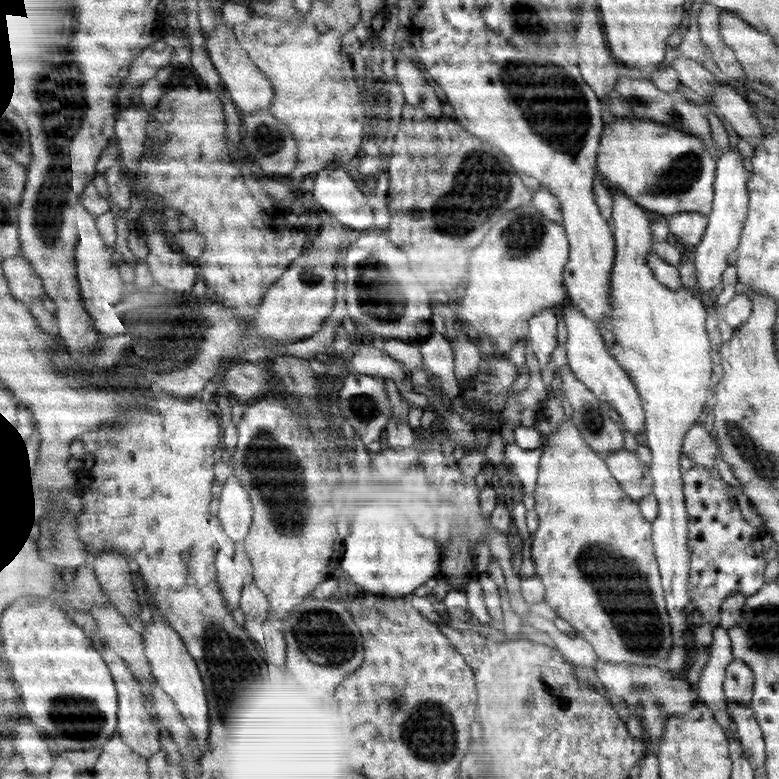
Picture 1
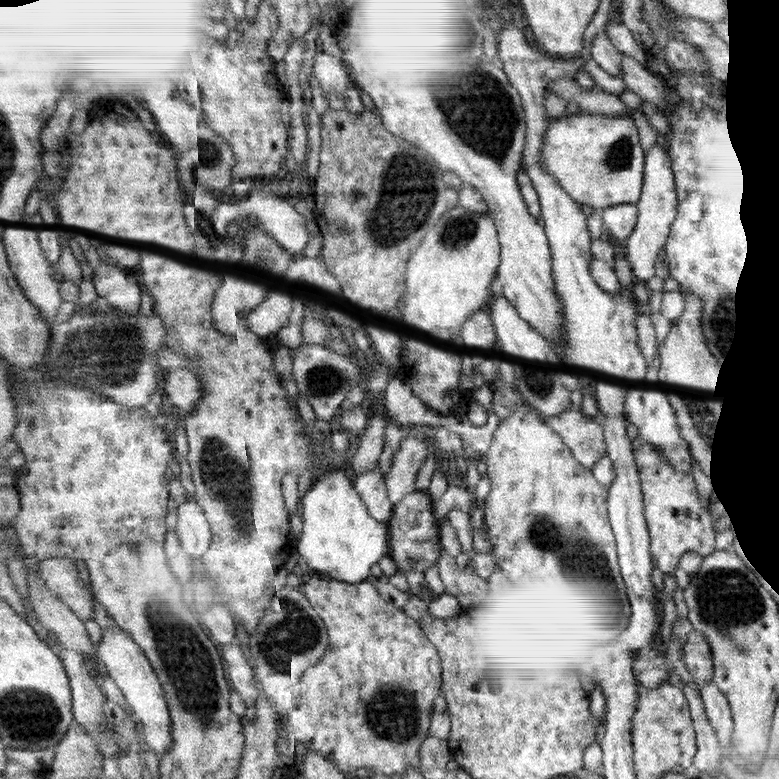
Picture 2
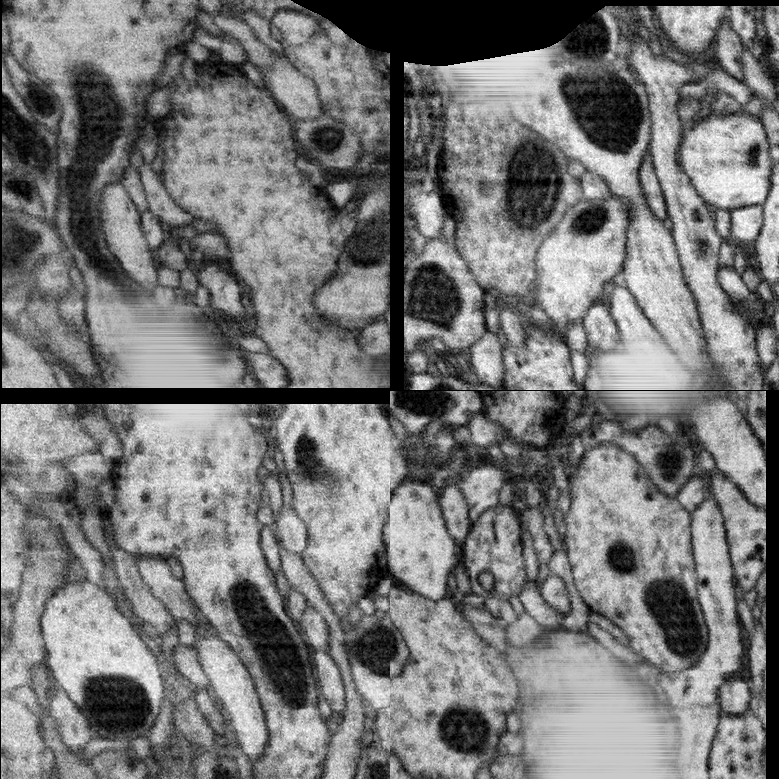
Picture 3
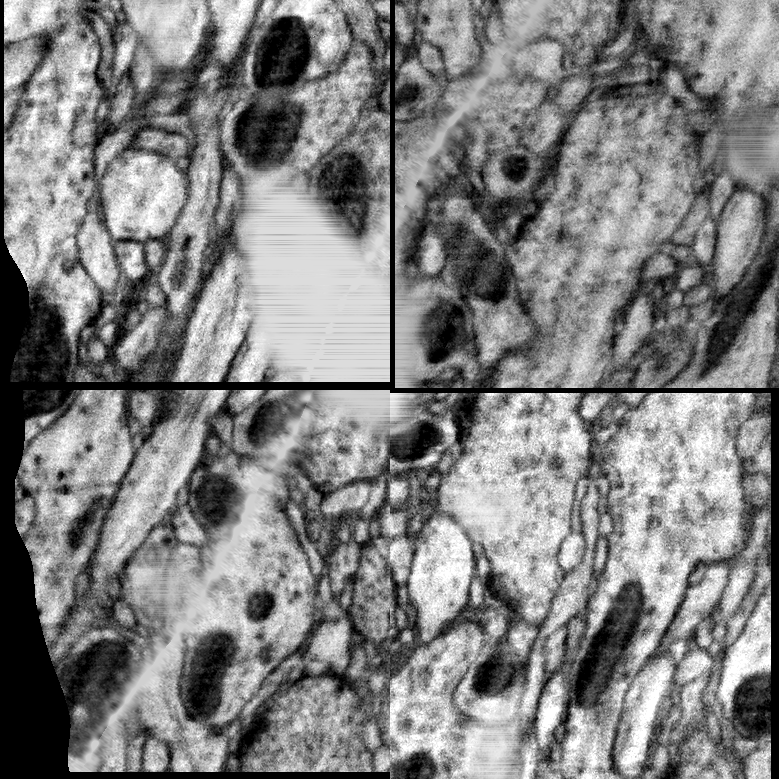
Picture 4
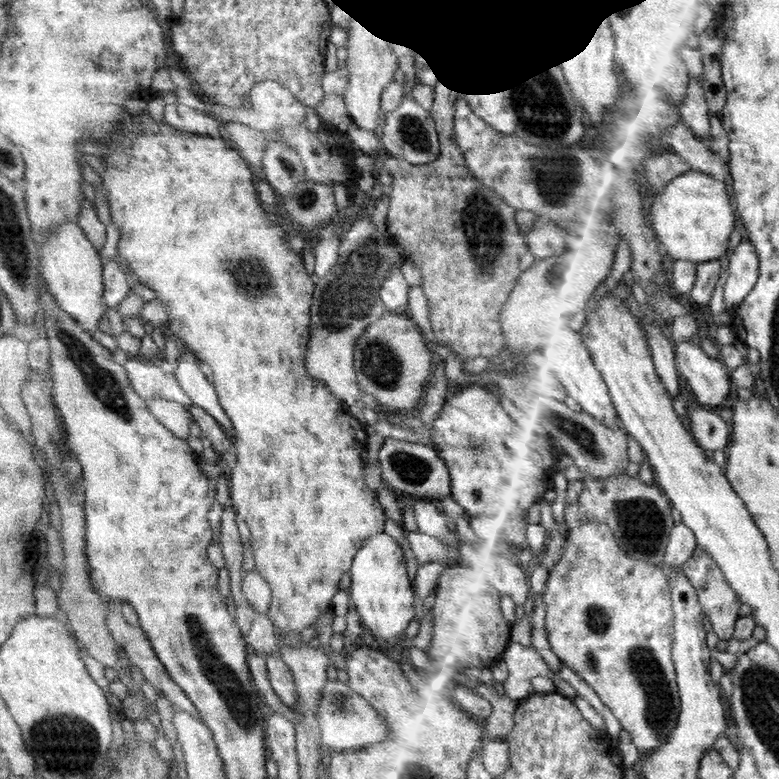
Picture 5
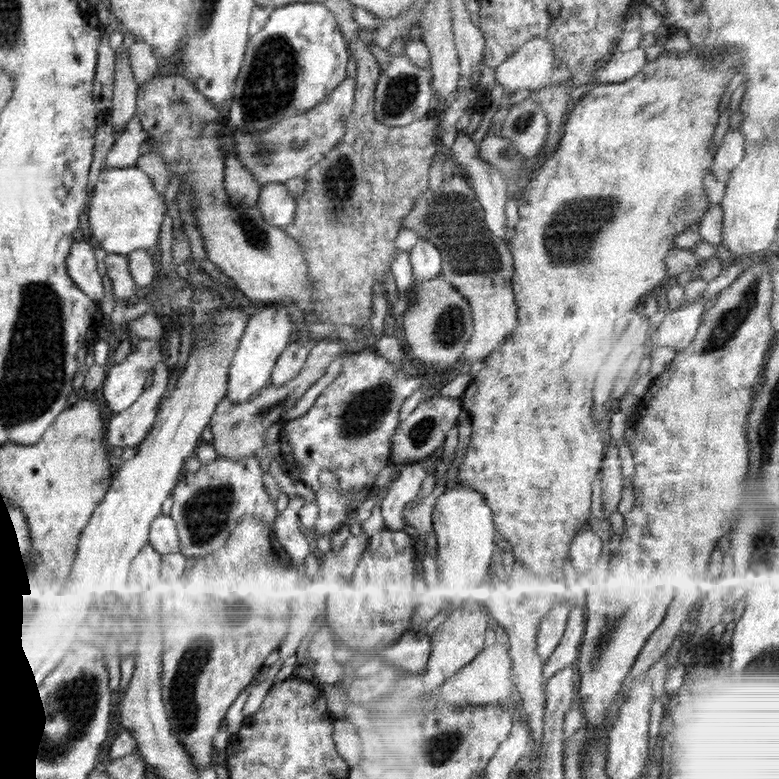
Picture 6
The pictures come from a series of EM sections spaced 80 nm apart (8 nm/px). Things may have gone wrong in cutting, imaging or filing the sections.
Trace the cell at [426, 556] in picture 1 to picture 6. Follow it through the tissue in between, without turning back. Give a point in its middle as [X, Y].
[461, 522]

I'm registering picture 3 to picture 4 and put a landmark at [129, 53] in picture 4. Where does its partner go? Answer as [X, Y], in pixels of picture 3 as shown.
[735, 18]

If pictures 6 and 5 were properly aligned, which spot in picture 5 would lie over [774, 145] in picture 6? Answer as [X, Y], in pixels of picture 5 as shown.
[43, 208]

